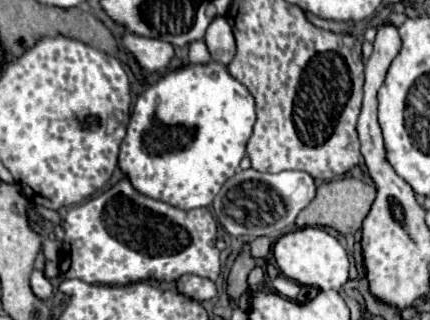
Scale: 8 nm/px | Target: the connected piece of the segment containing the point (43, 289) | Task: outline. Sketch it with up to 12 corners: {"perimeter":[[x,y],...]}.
{"perimeter":[[41,270],[31,274],[31,290],[43,302],[53,286]]}

